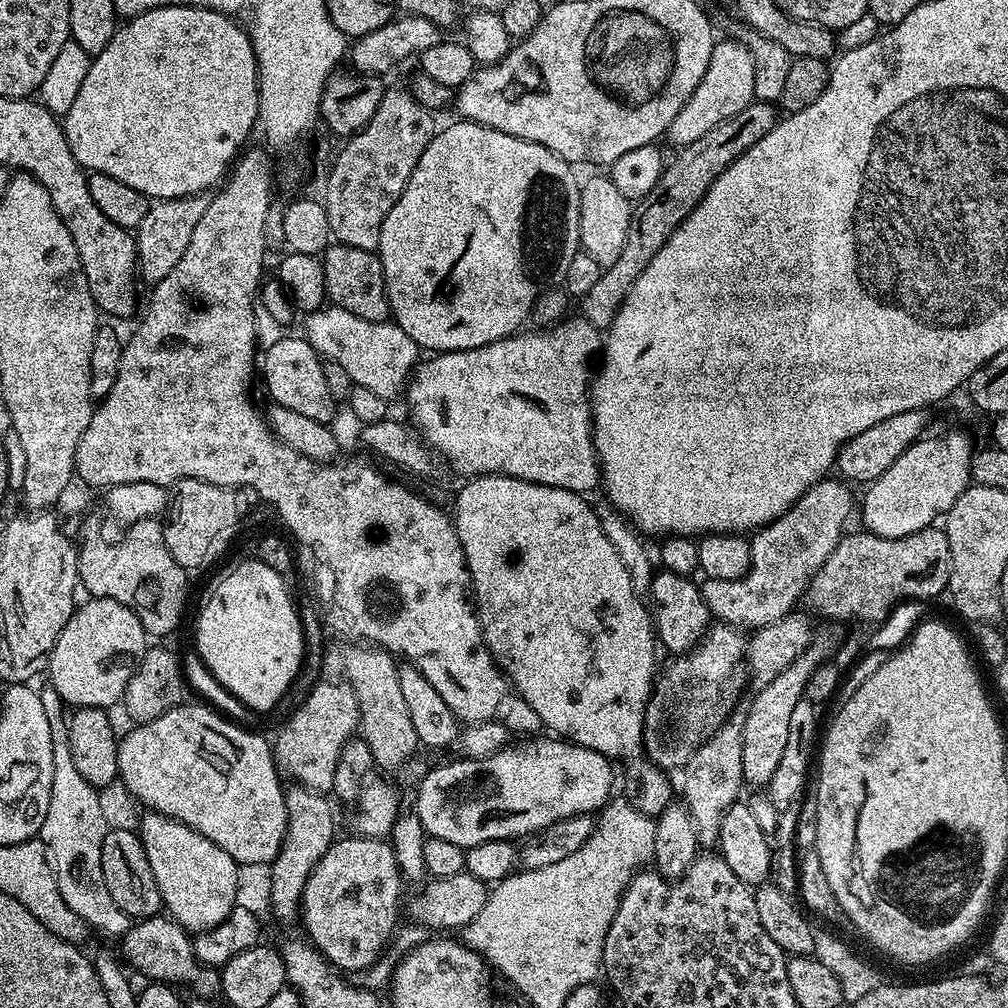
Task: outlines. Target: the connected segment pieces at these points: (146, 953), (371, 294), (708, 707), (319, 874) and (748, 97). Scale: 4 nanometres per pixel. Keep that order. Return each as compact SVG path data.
M167 914L152 916L148 920L133 923L132 929L119 941L129 969L147 976L149 981L163 982L169 986L189 984L200 996L217 995L220 992L220 974L197 960L189 933Z
M333 243L324 250L321 264L325 293L333 305L338 305L363 320L384 322L389 319L391 308L385 290L384 271L376 252Z
M713 623L704 633L695 648L690 652L677 655L668 665L663 665L662 671L655 677L652 685L652 695L649 696L644 709L644 750L647 759L665 770L683 769L688 759L694 755L700 745L707 741L713 731L716 720L716 707L724 696L724 683L732 676L736 663L746 656L746 636L741 629L730 624Z
M348 834L345 840L333 840L330 850L326 850L314 870L310 870L310 878L306 878L306 886L300 899L302 924L304 920L304 928L308 931L306 936L312 947L320 951L333 968L344 974L375 965L380 951L383 953L387 949L397 930L400 912L402 916L400 884L402 885L400 867L387 839L372 840L368 836Z
M739 39L724 40L713 43L710 66L698 82L698 90L690 94L686 106L678 110L674 122L670 122L666 140L675 146L683 146L702 138L706 130L718 126L718 122L726 122L726 118L734 118L738 110L742 110L754 99L754 58L750 58L750 50L740 43Z

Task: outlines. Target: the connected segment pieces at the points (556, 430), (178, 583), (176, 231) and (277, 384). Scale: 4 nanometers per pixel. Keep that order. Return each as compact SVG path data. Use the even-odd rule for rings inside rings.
M564 318L551 327L541 327L539 330L521 330L498 342L490 342L486 346L478 346L461 352L441 352L429 355L429 360L421 359L416 364L410 379L406 384L408 404L412 407L411 423L417 432L428 442L428 447L439 454L457 472L460 478L474 476L513 476L526 482L534 482L542 486L554 486L562 490L570 490L588 494L592 487L601 483L600 461L596 459L596 448L592 445L592 425L590 423L590 369L602 348L602 334L591 322L583 318L570 320Z
M149 518L146 520L134 520L127 525L121 540L113 544L107 544L100 537L100 528L96 524L88 524L84 528L84 545L80 544L77 570L79 583L88 591L87 595L92 598L103 598L122 602L130 610L134 610L136 617L142 622L149 637L168 636L180 624L184 616L184 603L188 600L188 576L189 573L170 554L164 537L164 526L159 519Z
M197 194L183 196L173 200L157 200L149 203L146 218L134 229L136 238L136 263L141 281L149 280L149 285L156 285L174 266L178 266L178 258L182 258L190 237L194 235L194 226L198 226L198 218L206 214L206 206L210 206L212 196Z
M297 334L297 336L284 336L281 340L276 340L268 349L263 349L262 352L262 372L264 368L264 384L268 387L268 392L272 395L270 398L272 404L280 404L286 410L294 410L297 414L303 414L305 418L314 418L314 422L322 422L323 424L331 425L333 423L332 419L336 416L336 408L338 408L337 401L332 399L330 394L330 389L326 386L326 374L324 373L324 363L322 357L319 353L316 352L314 346L310 344L308 340L305 339L303 335Z

